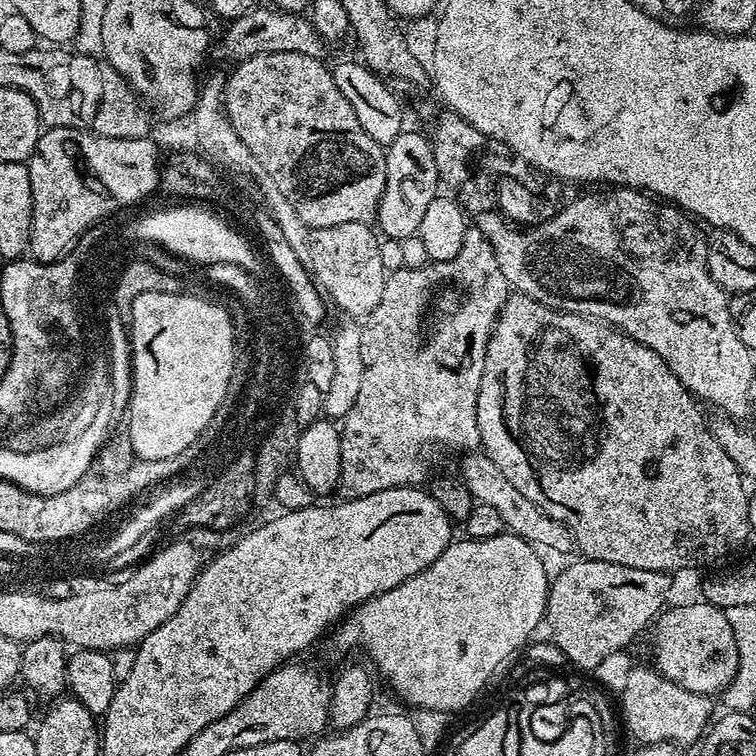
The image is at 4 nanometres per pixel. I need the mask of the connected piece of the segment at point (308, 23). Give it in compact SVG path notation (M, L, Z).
M257 6L250 9L246 14L242 14L238 19L231 21L227 25L224 37L220 41L215 41L214 52L220 60L232 60L239 62L249 60L258 54L306 54L310 58L324 60L326 54L325 41L320 39L315 26L307 15L299 12L286 12L283 8L269 6Z

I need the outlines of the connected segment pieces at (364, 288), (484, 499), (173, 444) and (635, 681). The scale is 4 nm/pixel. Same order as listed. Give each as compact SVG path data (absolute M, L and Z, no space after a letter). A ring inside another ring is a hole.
M342 222L342 226L322 226L308 233L306 264L317 285L331 303L333 300L346 315L357 318L369 316L374 306L378 306L386 279L377 233L370 229L368 224Z
M469 451L461 460L464 461L461 462L458 472L468 487L473 501L494 506L502 518L505 529L513 536L521 536L527 544L540 550L549 548L552 552L573 551L574 541L572 535L568 533L568 528L562 526L562 522L550 518L550 514L546 514L538 506L534 506L530 498L518 494L517 488L507 480L506 474L502 474L502 470L498 470L498 466L494 466L494 462L483 451Z
M142 294L139 298L134 298L132 303L132 315L130 317L130 343L131 343L131 367L132 367L132 390L127 405L126 430L130 434L130 442L140 448L137 456L168 459L175 455L182 454L192 445L190 437L196 436L199 428L204 428L206 414L212 412L212 408L217 402L217 398L222 395L222 382L228 374L228 367L234 360L234 347L232 343L237 343L238 335L234 327L234 316L228 312L223 304L206 302L202 298L193 296L183 296L182 294Z
M644 664L632 666L624 678L624 688L618 692L618 712L625 729L636 732L641 745L695 745L705 735L712 716L713 697L694 694L667 680L655 667Z

